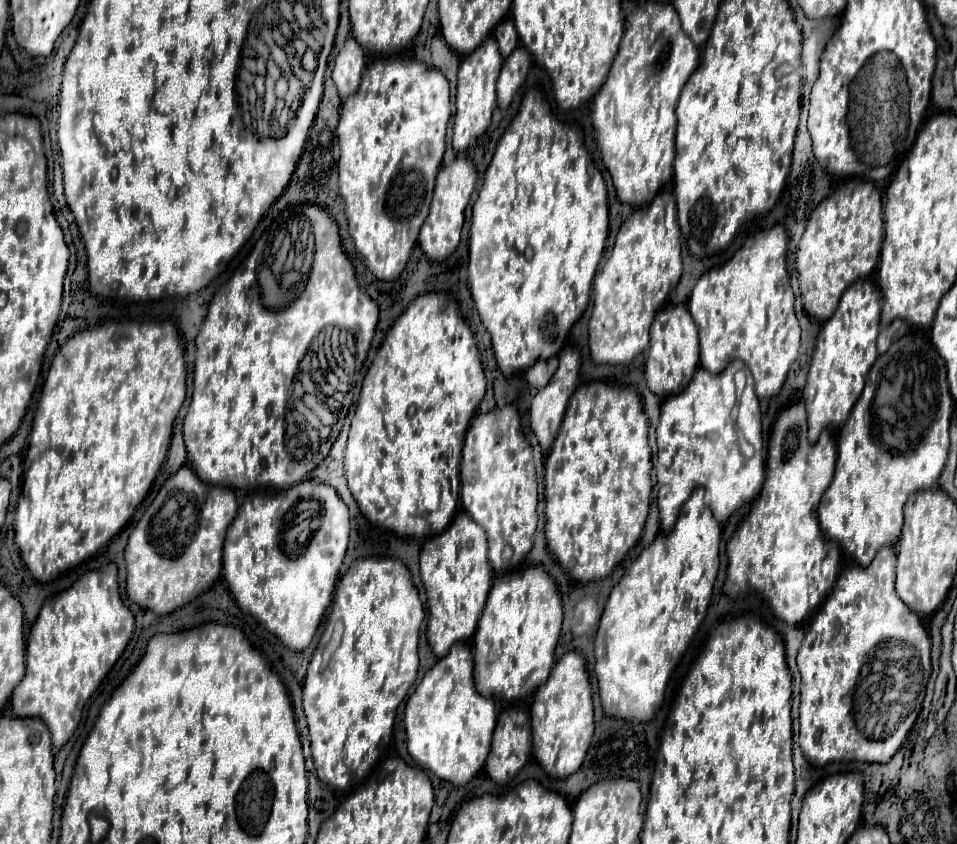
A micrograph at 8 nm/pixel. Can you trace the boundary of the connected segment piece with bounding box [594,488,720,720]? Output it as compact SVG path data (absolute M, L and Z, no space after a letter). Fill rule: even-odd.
M696 488L684 502L680 516L670 532L658 532L656 538L642 550L632 562L622 580L612 588L606 608L600 618L600 628L594 642L596 654L596 676L600 686L600 698L606 714L620 718L650 720L662 706L664 690L678 658L688 648L700 622L704 620L706 608L712 596L712 584L718 574L718 546L720 546L720 524L712 516L712 510L704 502L704 490Z

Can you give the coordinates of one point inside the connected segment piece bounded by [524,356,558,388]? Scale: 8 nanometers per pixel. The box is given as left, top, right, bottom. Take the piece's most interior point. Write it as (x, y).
(538, 377)

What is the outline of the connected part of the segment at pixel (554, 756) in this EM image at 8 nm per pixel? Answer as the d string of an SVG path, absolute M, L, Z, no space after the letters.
M564 654L552 668L548 680L536 690L530 708L532 714L532 740L534 756L538 764L552 778L566 778L574 774L584 762L586 750L594 734L594 712L592 712L592 690L582 654Z

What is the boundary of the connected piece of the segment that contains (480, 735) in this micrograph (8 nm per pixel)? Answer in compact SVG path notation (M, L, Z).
M464 642L454 644L448 656L440 658L426 672L406 702L404 726L410 756L438 778L454 786L464 786L482 770L496 726L496 706L490 696L480 696L480 692L476 692L470 646Z

